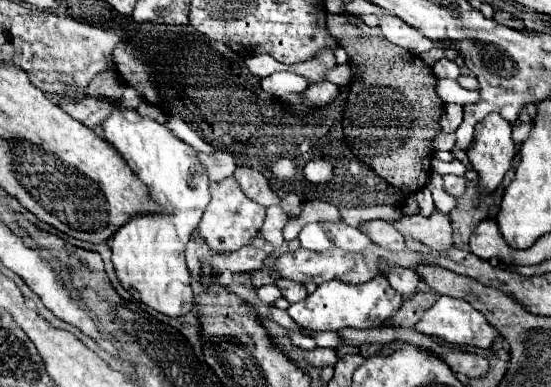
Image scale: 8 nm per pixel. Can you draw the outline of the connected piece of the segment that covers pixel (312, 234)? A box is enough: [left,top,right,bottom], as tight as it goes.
[299,221,335,253]

